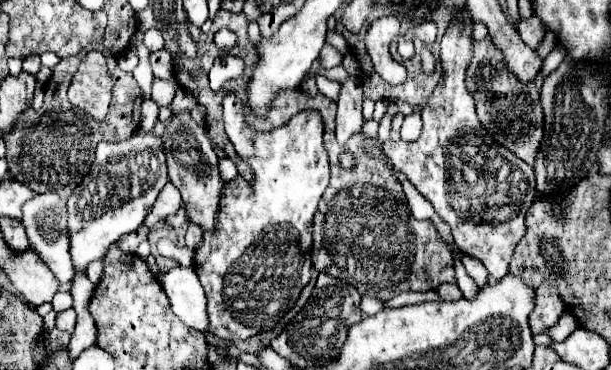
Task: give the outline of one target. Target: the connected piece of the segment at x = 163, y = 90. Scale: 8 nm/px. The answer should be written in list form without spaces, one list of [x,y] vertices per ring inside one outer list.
[[[155,78],[153,80],[153,96],[151,100],[157,104],[157,106],[169,106],[175,92],[177,92],[177,82],[173,80],[161,80],[161,78]]]

